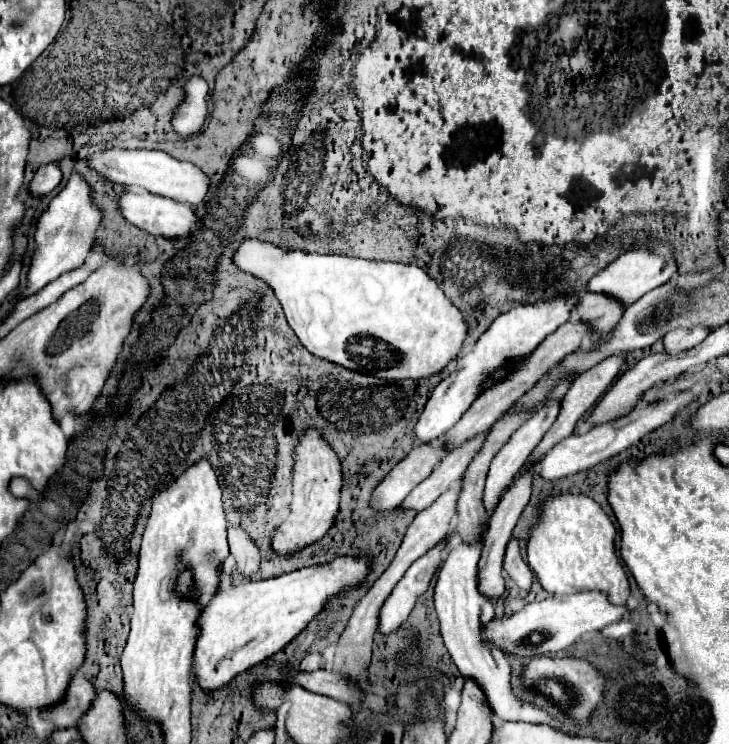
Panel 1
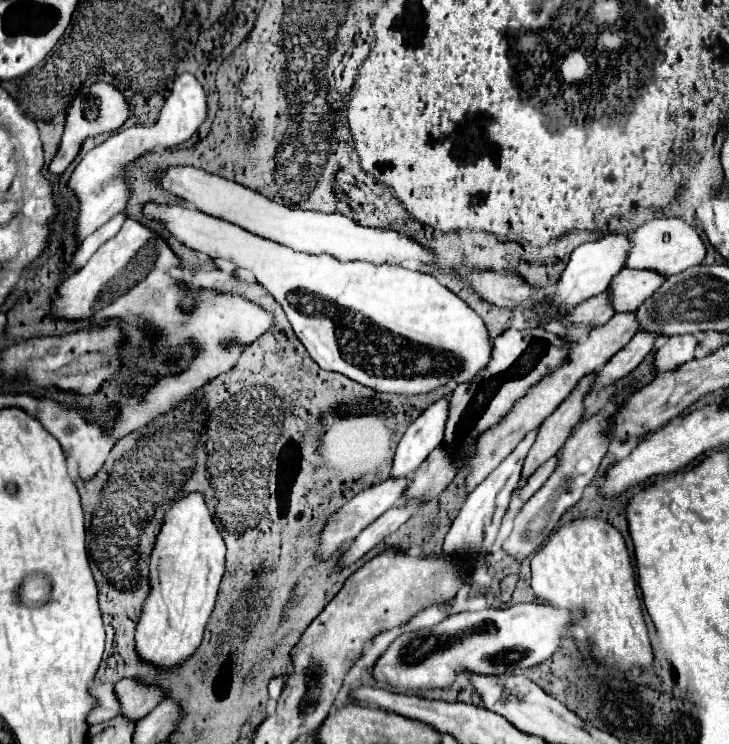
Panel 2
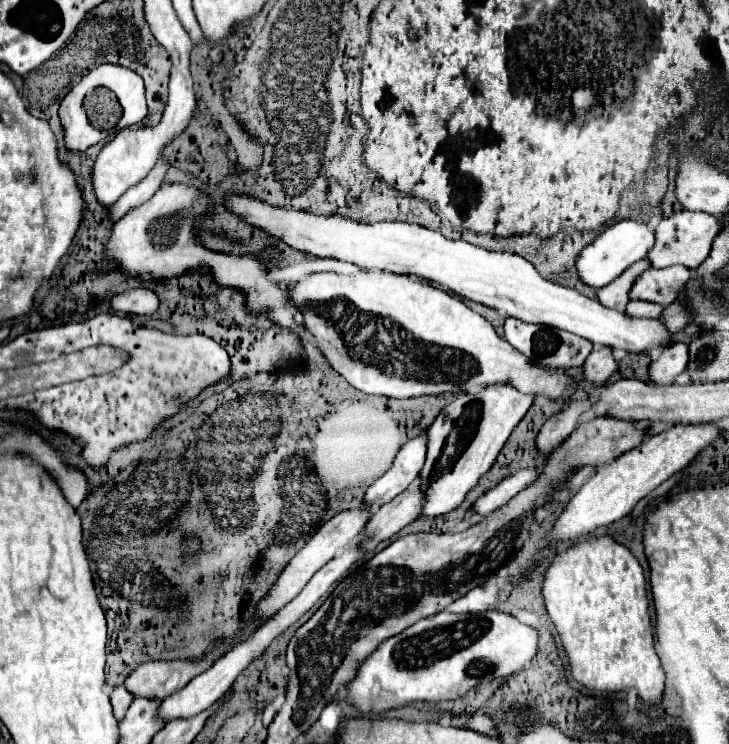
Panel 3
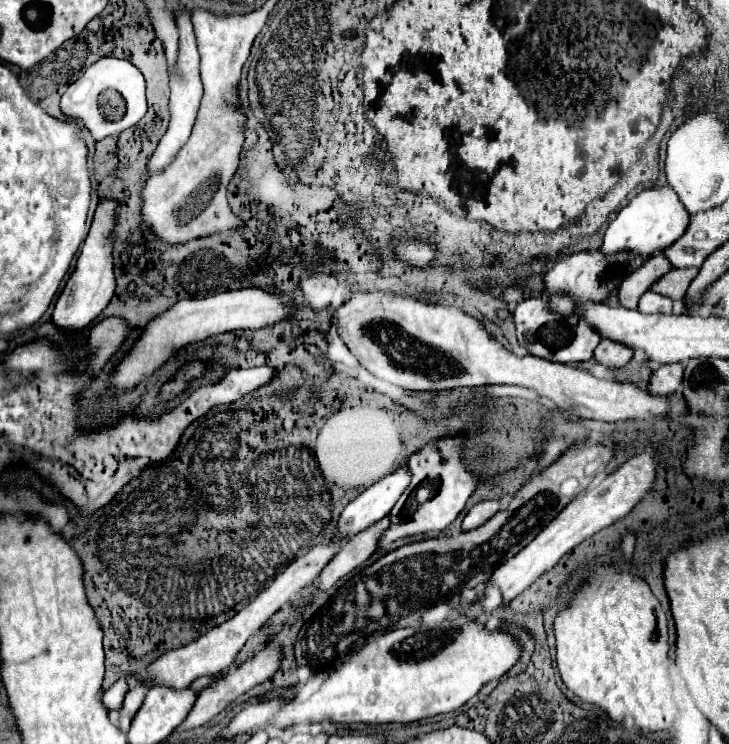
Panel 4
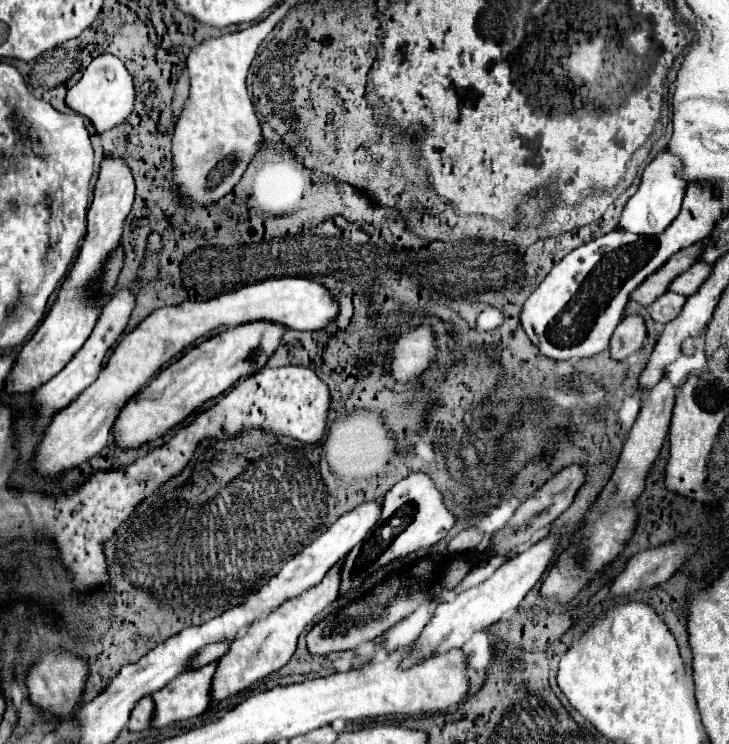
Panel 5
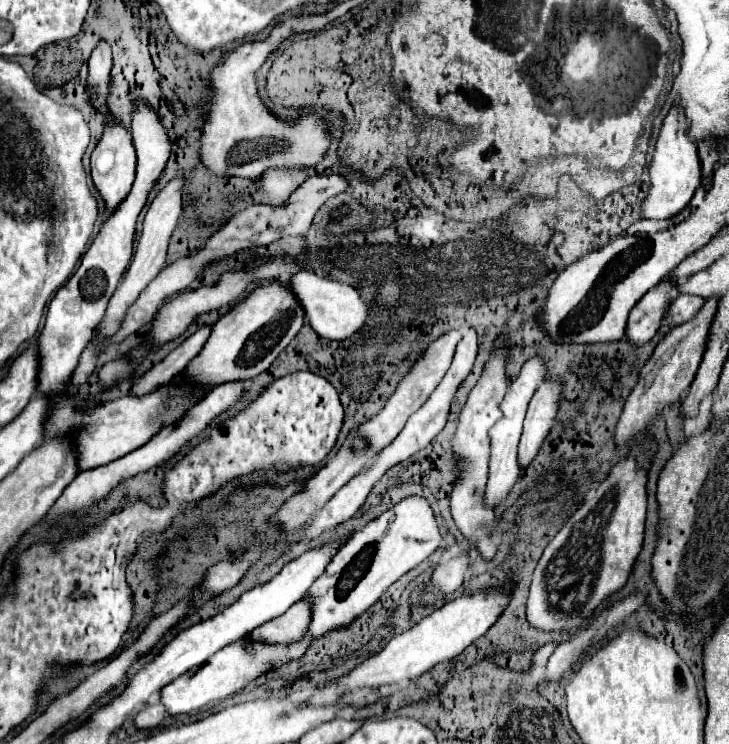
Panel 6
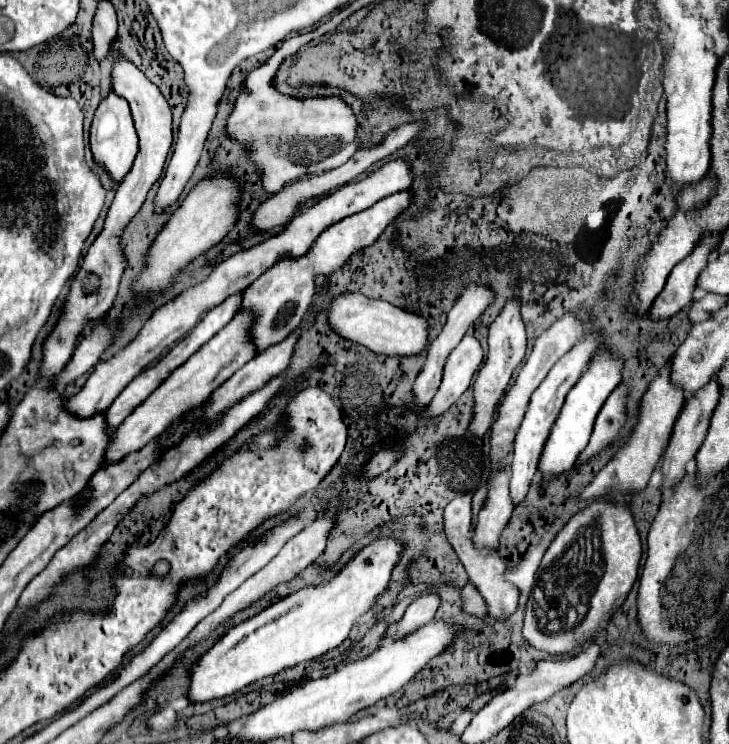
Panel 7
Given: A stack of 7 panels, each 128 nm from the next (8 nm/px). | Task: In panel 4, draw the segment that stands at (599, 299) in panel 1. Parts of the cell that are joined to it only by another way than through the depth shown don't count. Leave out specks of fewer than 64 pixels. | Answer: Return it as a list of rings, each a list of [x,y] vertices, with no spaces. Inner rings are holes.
[[[674,268],[672,272],[668,272],[668,276],[660,278],[660,282],[656,282],[652,286],[652,290],[680,302],[686,294],[690,282],[696,278],[696,274],[698,274],[696,268]]]

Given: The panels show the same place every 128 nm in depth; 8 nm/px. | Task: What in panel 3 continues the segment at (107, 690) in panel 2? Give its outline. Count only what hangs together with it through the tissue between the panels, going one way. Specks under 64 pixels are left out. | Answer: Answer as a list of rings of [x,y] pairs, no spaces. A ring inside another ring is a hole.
[[[116,686],[114,692],[112,692],[112,696],[110,696],[110,700],[112,700],[112,706],[114,706],[114,716],[116,716],[116,720],[124,720],[126,710],[130,708],[134,696],[132,696],[124,686]]]

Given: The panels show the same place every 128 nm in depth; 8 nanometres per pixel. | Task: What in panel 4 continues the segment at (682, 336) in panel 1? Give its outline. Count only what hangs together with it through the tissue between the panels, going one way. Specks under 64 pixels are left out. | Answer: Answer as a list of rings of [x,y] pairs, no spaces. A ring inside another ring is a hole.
[[[664,364],[664,366],[660,366],[660,370],[654,372],[652,378],[650,378],[648,392],[652,396],[672,396],[682,384],[682,372],[684,372],[682,364]]]

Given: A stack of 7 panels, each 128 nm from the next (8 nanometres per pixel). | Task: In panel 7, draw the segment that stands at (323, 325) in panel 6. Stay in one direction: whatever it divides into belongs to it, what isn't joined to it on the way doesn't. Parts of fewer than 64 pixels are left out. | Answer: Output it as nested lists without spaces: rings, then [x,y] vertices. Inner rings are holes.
[[[346,294],[330,304],[330,326],[344,338],[364,344],[376,354],[384,356],[416,356],[428,346],[428,322],[398,306],[382,300],[370,300],[362,294]]]

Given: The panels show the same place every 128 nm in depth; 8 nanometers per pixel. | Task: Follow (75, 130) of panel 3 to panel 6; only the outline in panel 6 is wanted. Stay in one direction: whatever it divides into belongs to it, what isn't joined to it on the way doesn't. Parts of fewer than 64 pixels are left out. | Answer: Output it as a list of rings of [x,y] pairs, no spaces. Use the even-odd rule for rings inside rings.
[[[102,40],[90,60],[88,60],[88,84],[90,84],[90,94],[92,102],[100,112],[108,112],[106,106],[106,96],[108,96],[108,86],[110,86],[110,68],[112,68],[112,54],[110,54],[110,44]]]

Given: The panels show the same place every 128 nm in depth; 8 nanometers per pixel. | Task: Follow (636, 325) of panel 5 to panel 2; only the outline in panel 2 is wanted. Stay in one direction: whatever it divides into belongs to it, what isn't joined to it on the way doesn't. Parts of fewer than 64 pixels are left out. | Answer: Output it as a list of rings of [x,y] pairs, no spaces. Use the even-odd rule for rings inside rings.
[[[588,374],[580,380],[580,384],[576,384],[576,388],[572,390],[572,394],[560,404],[560,408],[556,408],[556,412],[552,412],[552,416],[548,416],[544,420],[544,424],[538,430],[536,442],[532,444],[524,468],[522,468],[522,476],[520,476],[520,484],[540,466],[544,464],[548,458],[556,456],[562,446],[568,442],[568,438],[572,436],[574,426],[582,420],[584,416],[584,400],[588,398],[590,390],[592,390],[592,382],[596,380],[596,374]]]

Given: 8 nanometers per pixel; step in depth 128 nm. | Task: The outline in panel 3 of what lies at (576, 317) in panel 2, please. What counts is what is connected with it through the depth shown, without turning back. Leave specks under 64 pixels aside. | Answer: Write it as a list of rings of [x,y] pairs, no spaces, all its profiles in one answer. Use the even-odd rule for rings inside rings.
[[[640,260],[636,264],[632,264],[628,270],[622,272],[622,276],[618,276],[616,280],[612,280],[608,286],[598,290],[598,300],[602,304],[606,304],[608,308],[614,308],[618,312],[624,312],[628,302],[630,302],[630,290],[636,282],[636,278],[650,268],[648,260]]]

